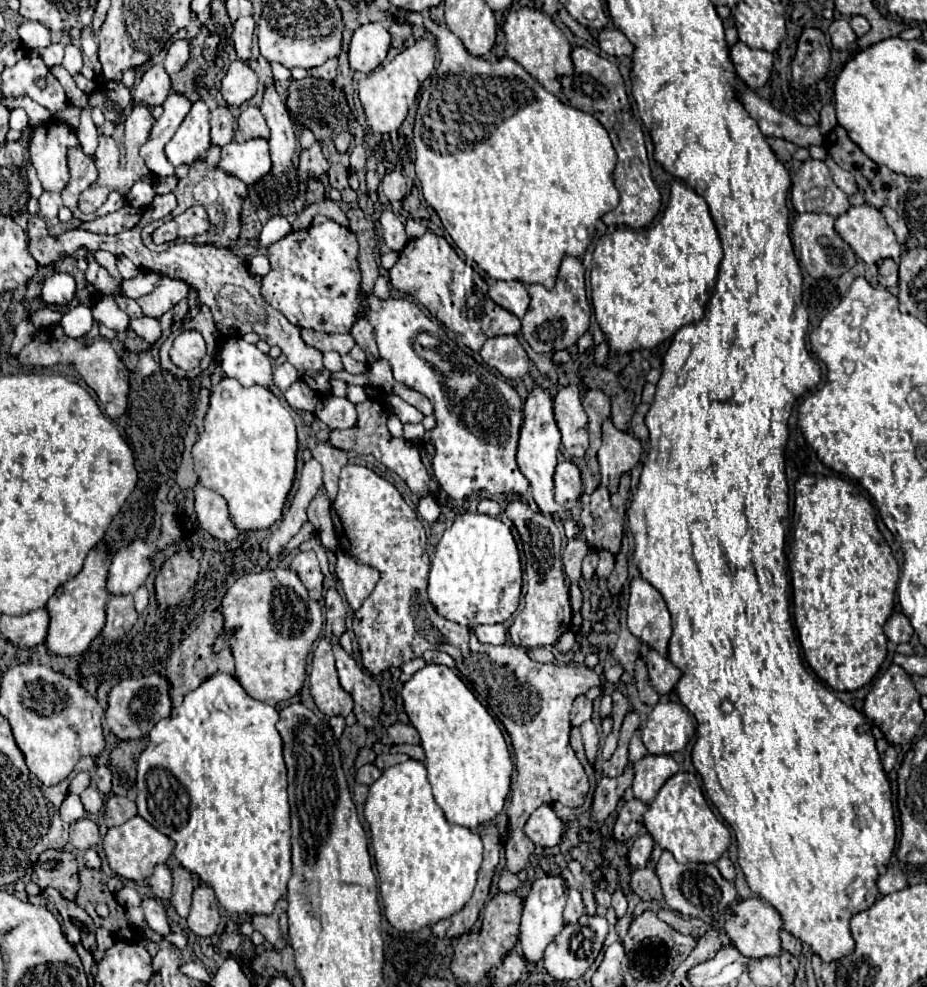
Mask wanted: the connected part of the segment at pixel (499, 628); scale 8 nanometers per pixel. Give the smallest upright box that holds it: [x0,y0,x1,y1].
[473,623,507,645]

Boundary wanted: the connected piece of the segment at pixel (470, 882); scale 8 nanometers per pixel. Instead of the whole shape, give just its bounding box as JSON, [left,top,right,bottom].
[365,759,483,931]

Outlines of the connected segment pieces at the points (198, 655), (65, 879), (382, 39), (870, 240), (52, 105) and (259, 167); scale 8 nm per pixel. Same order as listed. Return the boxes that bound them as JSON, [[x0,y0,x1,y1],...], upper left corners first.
[[163,611,235,707],[33,849,79,901],[349,23,391,73],[835,203,903,263],[3,57,69,113],[219,139,271,185]]

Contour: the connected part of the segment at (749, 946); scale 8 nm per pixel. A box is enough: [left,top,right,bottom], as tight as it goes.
[725,899,783,959]

